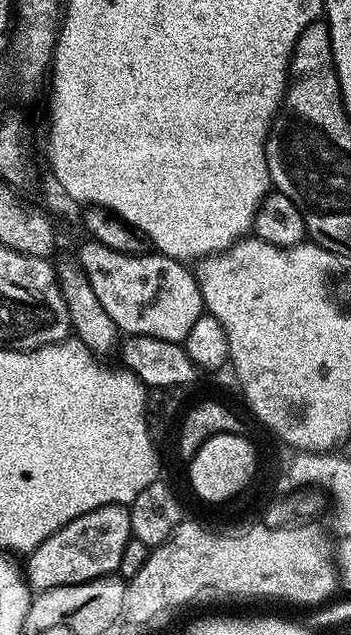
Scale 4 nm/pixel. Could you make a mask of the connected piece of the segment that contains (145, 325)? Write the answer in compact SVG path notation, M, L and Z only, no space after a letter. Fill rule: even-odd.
M88 239L77 253L79 265L89 278L89 286L93 286L93 294L97 294L97 302L113 318L116 329L127 336L152 336L165 342L182 344L189 330L193 330L193 322L205 315L203 299L199 283L195 280L194 271L184 261L176 260L173 256L162 254L121 254L117 250L109 250L109 246L101 246L97 241Z

